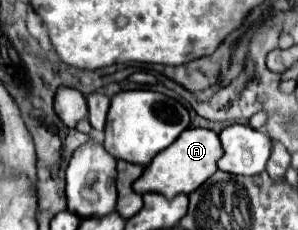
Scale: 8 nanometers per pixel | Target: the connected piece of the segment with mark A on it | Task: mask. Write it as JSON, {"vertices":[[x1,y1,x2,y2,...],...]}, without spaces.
{"vertices":[[187,128,183,134,163,152,159,152,153,162,143,170,141,178,133,184,133,190,137,194,157,192,165,198,173,198,177,194,191,194,197,190,209,176,217,172,217,160,221,158,223,150,219,144,219,136,215,130,207,128]]}

